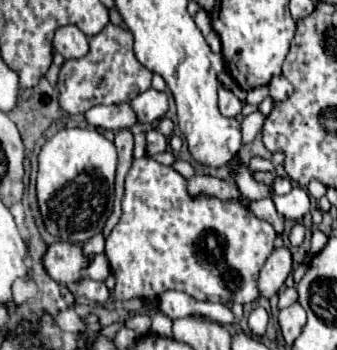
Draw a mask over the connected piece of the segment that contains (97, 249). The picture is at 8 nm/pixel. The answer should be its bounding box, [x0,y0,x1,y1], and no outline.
[82,234,104,256]

